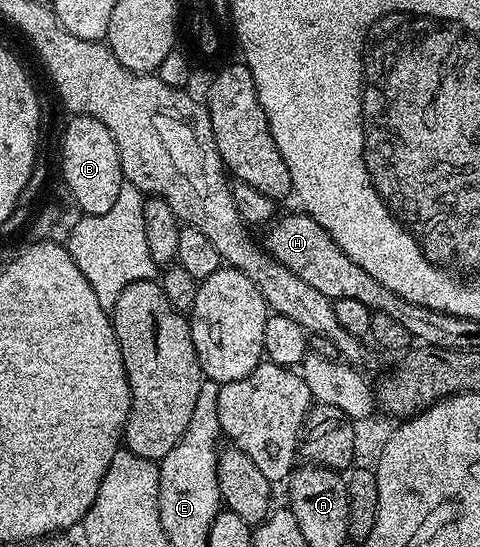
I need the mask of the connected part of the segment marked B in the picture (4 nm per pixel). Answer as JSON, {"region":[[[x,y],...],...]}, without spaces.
{"region":[[[80,115],[68,118],[65,125],[65,134],[61,137],[61,177],[65,180],[68,196],[81,208],[85,215],[103,215],[119,196],[119,187],[123,184],[121,164],[119,163],[119,151],[115,147],[115,139],[99,119],[91,119]]]}

